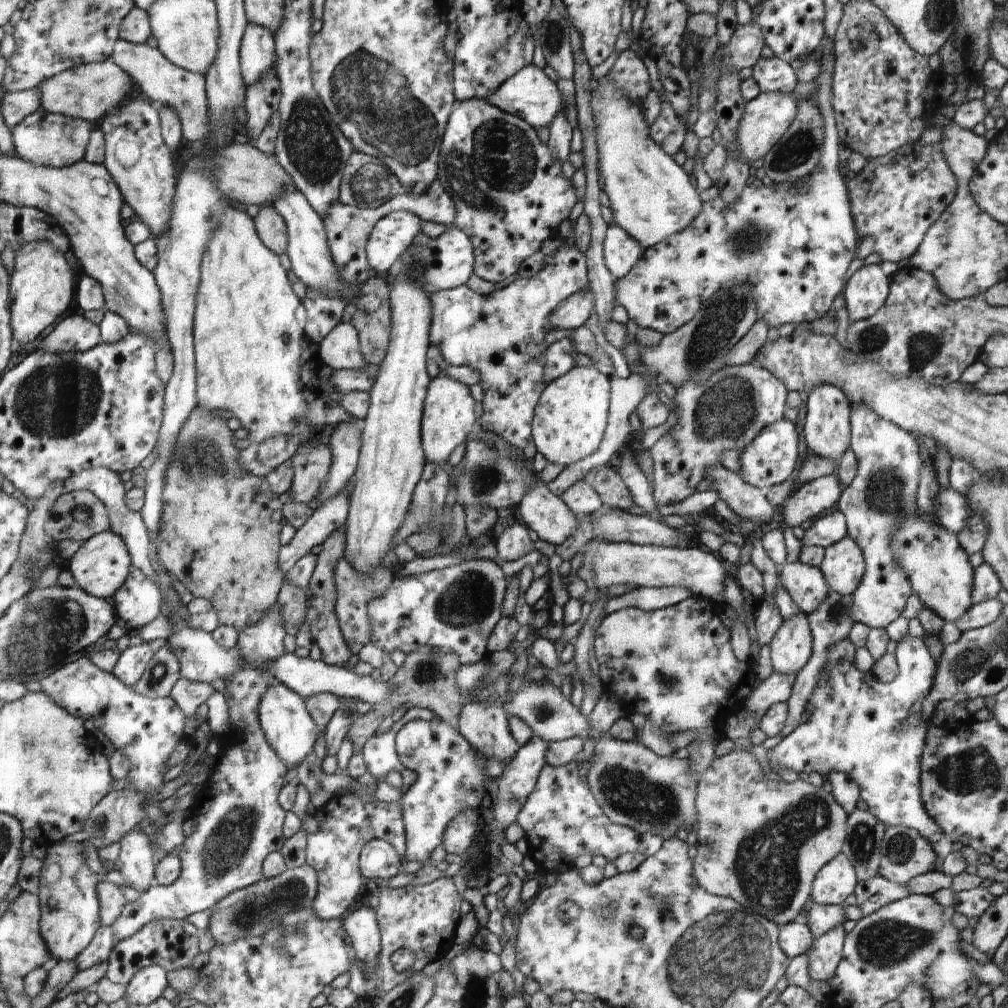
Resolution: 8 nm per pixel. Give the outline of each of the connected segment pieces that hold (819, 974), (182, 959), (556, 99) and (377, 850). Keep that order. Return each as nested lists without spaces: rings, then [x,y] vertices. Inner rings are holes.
[[[838,924],[826,934],[814,938],[812,946],[806,952],[810,978],[820,983],[826,983],[830,978],[834,978],[832,974],[843,960],[845,934],[844,926]]]
[[[163,919],[150,922],[145,929],[140,930],[134,937],[118,942],[111,955],[110,969],[107,977],[114,983],[128,987],[144,968],[160,964],[169,972],[183,967],[190,967],[200,950],[202,930],[192,922],[179,919]]]
[[[533,63],[506,80],[498,91],[488,94],[484,100],[492,103],[499,110],[520,116],[536,130],[549,127],[554,118],[562,111],[562,98],[560,98],[558,86],[546,76],[546,72],[541,67],[535,66]]]
[[[383,839],[370,840],[359,855],[359,870],[366,880],[388,882],[402,872],[402,860]]]

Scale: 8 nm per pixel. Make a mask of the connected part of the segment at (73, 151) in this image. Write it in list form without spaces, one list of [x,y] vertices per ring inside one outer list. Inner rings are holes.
[[[42,108],[13,131],[16,152],[29,162],[45,166],[66,167],[76,165],[87,158],[96,127],[96,124],[92,124],[88,120],[59,113],[54,115]]]

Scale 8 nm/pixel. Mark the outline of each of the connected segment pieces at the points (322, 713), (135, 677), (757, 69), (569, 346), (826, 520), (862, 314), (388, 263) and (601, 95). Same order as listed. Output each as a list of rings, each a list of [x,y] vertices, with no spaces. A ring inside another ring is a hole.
[[[329,693],[318,694],[317,696],[312,696],[304,700],[306,709],[312,721],[317,724],[319,730],[319,738],[314,752],[318,758],[323,760],[327,756],[324,732],[326,731],[328,722],[330,722],[332,716],[336,713],[340,701],[335,695]]]
[[[143,643],[140,646],[128,648],[123,652],[122,659],[114,673],[127,686],[136,687],[149,670],[150,662],[156,657],[152,644]]]
[[[761,57],[753,67],[751,77],[761,92],[789,94],[797,89],[797,76],[788,62],[778,58]]]
[[[562,338],[550,346],[546,354],[545,382],[548,384],[575,367],[578,352],[571,338]]]
[[[840,510],[831,511],[815,520],[813,526],[805,530],[802,545],[816,546],[826,549],[829,545],[843,540],[848,533],[844,514]]]
[[[863,265],[843,291],[850,323],[873,317],[888,301],[890,288],[890,278],[880,265]]]
[[[392,211],[376,225],[369,238],[368,262],[372,272],[390,277],[394,264],[418,238],[422,220],[405,211]]]
[[[607,76],[596,81],[592,80],[591,95],[599,155],[598,168],[600,174],[604,176],[602,193],[607,195],[605,202],[612,209],[613,220],[617,222],[617,226],[624,228],[644,249],[650,249],[666,238],[674,237],[689,228],[703,208],[700,194],[696,192],[695,184],[688,178],[688,172],[682,166],[678,166],[674,158],[670,158],[668,153],[648,136],[648,124],[644,122],[638,104],[630,102],[630,99],[620,95],[618,90],[614,91],[607,82]]]

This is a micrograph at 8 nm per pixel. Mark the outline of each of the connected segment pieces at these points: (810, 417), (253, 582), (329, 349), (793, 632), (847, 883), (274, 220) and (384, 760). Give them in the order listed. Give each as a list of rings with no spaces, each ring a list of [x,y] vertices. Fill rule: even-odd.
[[[830,384],[818,386],[808,395],[806,425],[802,431],[810,454],[839,462],[852,446],[853,404],[844,391]]]
[[[199,406],[182,432],[177,452],[172,458],[169,484],[165,493],[165,526],[159,543],[162,562],[166,564],[173,576],[186,584],[195,597],[203,597],[210,600],[221,614],[221,625],[227,626],[234,626],[234,622],[252,622],[252,625],[258,623],[278,602],[281,590],[284,588],[285,576],[279,567],[278,555],[278,548],[280,548],[278,538],[280,538],[280,528],[282,528],[282,502],[278,500],[276,493],[272,494],[270,492],[272,488],[269,487],[267,479],[260,479],[256,475],[245,472],[240,460],[238,460],[238,454],[240,454],[240,451],[235,447],[234,432],[228,428],[228,424],[220,416],[214,416],[209,409]]]
[[[351,323],[339,324],[319,348],[319,361],[332,370],[361,370],[367,364],[360,352],[359,337]]]
[[[804,613],[786,619],[771,641],[774,672],[798,675],[813,657],[813,632]]]
[[[844,853],[832,858],[820,868],[811,886],[814,903],[824,905],[843,905],[850,894],[856,892],[857,871]]]
[[[266,205],[261,208],[255,218],[257,234],[262,236],[262,243],[274,254],[288,253],[288,226],[276,208],[272,205]]]
[[[414,707],[408,710],[405,718],[394,722],[385,734],[374,734],[362,748],[362,756],[369,773],[377,782],[386,781],[388,774],[398,771],[402,775],[404,785],[412,786],[417,781],[417,775],[406,769],[397,756],[395,742],[397,733],[412,720],[430,721],[436,714],[429,709]]]

